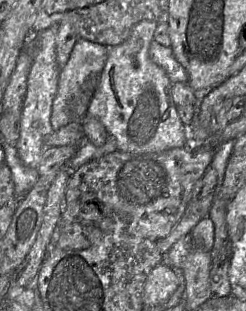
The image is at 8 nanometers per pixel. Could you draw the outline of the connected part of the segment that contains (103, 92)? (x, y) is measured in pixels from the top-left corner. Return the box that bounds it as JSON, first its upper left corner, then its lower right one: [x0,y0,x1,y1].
[86,20,192,152]

